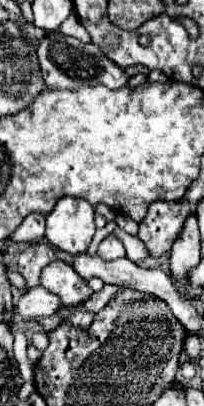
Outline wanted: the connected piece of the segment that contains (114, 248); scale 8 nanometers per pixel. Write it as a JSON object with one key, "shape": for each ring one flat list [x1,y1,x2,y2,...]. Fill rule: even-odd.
{"shape":[[108,235,100,247,98,247,98,255,104,259,104,261,114,261,114,259,120,259,126,255,124,251,124,245,122,241,118,241,114,235]]}

